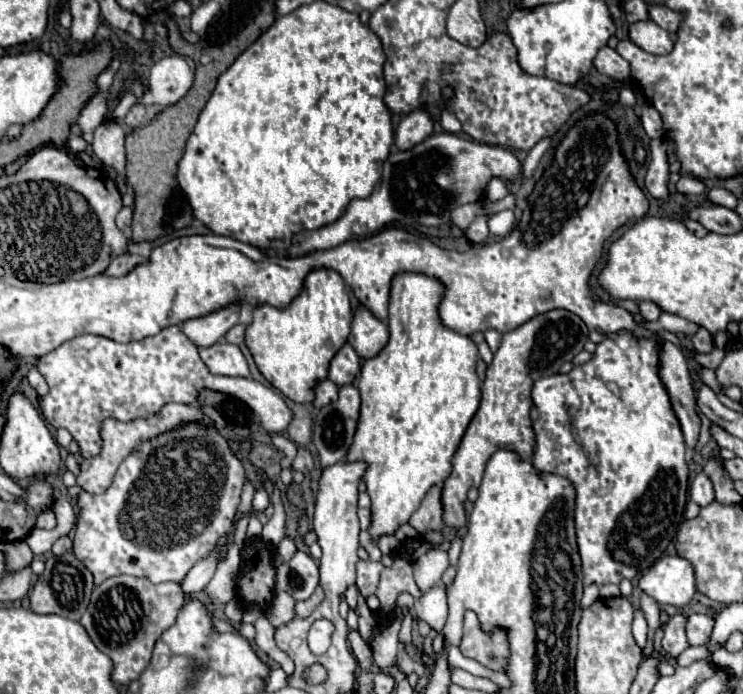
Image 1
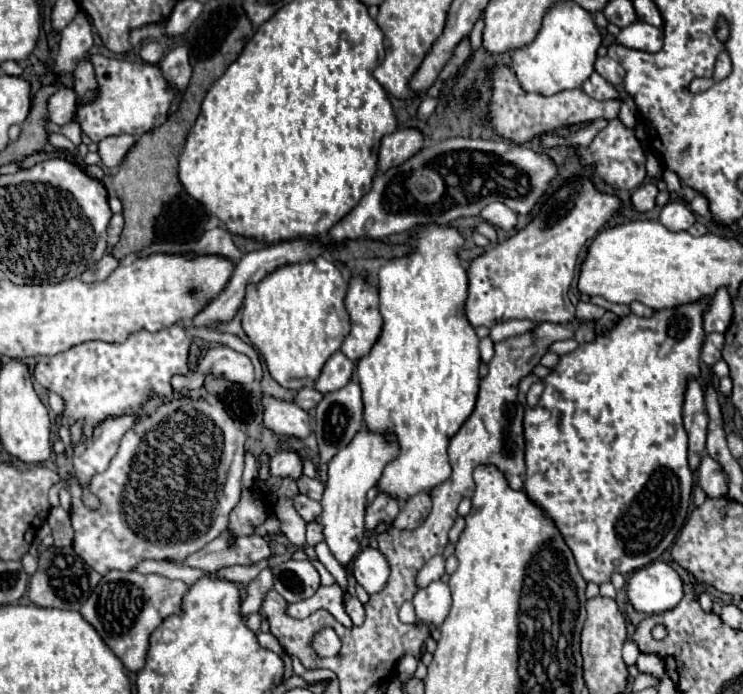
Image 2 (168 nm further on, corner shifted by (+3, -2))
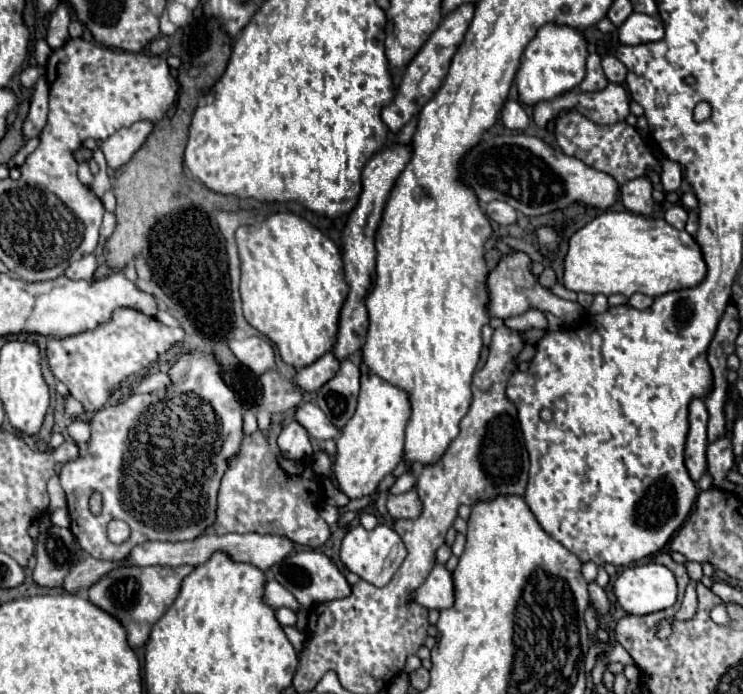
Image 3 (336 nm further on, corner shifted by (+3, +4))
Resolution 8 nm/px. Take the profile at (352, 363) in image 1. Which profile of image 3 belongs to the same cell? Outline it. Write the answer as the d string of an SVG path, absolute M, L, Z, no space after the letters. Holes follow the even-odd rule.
M325 353L319 361L299 371L295 383L303 391L319 391L327 381L331 381L339 371L339 359L333 353Z

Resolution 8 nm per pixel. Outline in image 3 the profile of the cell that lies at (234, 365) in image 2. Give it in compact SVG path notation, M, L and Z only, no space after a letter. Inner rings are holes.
M247 337L243 341L229 341L227 345L239 363L251 369L255 375L261 375L267 369L275 369L275 353L269 341L261 337Z

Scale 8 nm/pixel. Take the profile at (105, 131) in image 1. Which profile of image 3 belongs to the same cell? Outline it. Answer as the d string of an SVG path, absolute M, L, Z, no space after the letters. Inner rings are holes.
M137 121L131 127L123 127L115 135L105 139L101 145L101 151L105 153L107 165L111 169L125 165L133 157L133 153L145 143L151 129L153 125L149 121Z

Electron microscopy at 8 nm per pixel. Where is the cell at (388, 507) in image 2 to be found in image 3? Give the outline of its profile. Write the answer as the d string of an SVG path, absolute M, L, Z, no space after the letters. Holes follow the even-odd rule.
M411 469L411 471L403 473L403 475L393 483L393 487L389 489L389 493L391 493L391 495L405 493L405 491L409 491L409 489L413 487L413 483L415 483L415 477L413 477L413 469Z

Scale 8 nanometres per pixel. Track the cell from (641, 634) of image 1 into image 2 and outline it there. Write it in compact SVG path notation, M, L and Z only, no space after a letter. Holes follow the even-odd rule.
M627 641L627 643L623 645L623 661L625 661L625 665L627 665L627 667L635 665L637 657L639 657L639 649L637 649L637 645L635 645L633 641Z

